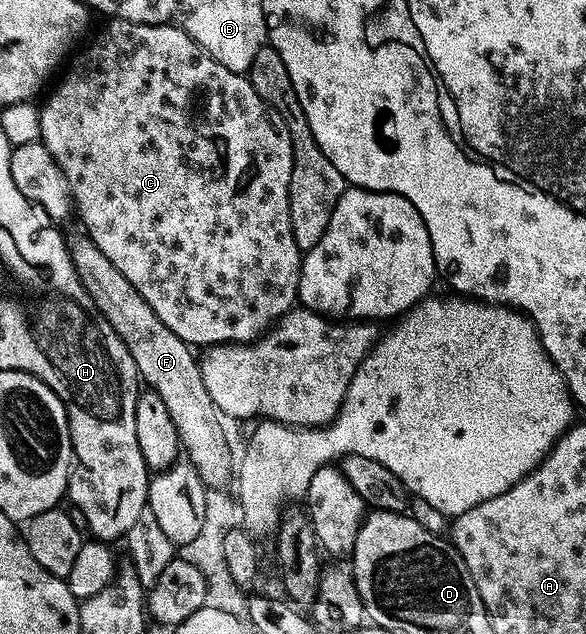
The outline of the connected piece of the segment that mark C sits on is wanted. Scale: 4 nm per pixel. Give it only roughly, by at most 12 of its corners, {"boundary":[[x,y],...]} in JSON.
{"boundary":[[111,24],[42,136],[199,350],[296,311],[295,143],[186,27]]}

